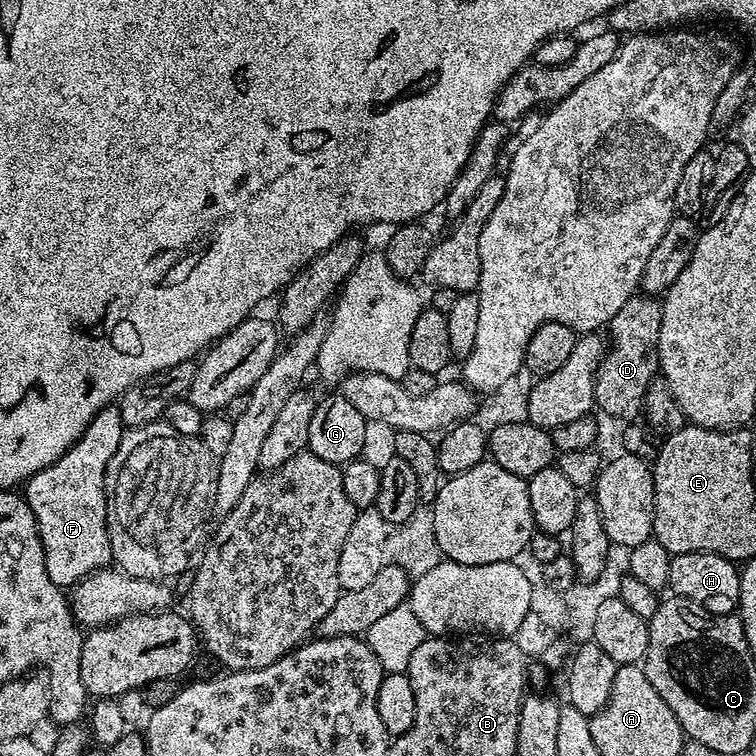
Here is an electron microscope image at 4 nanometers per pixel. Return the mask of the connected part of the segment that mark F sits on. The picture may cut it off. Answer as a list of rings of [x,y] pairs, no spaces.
[[[119,407],[103,408],[58,462],[46,466],[46,470],[38,470],[38,474],[23,485],[22,495],[30,510],[34,510],[38,534],[42,538],[46,574],[50,574],[54,586],[71,590],[81,580],[113,563],[106,522],[104,475],[125,431]]]

